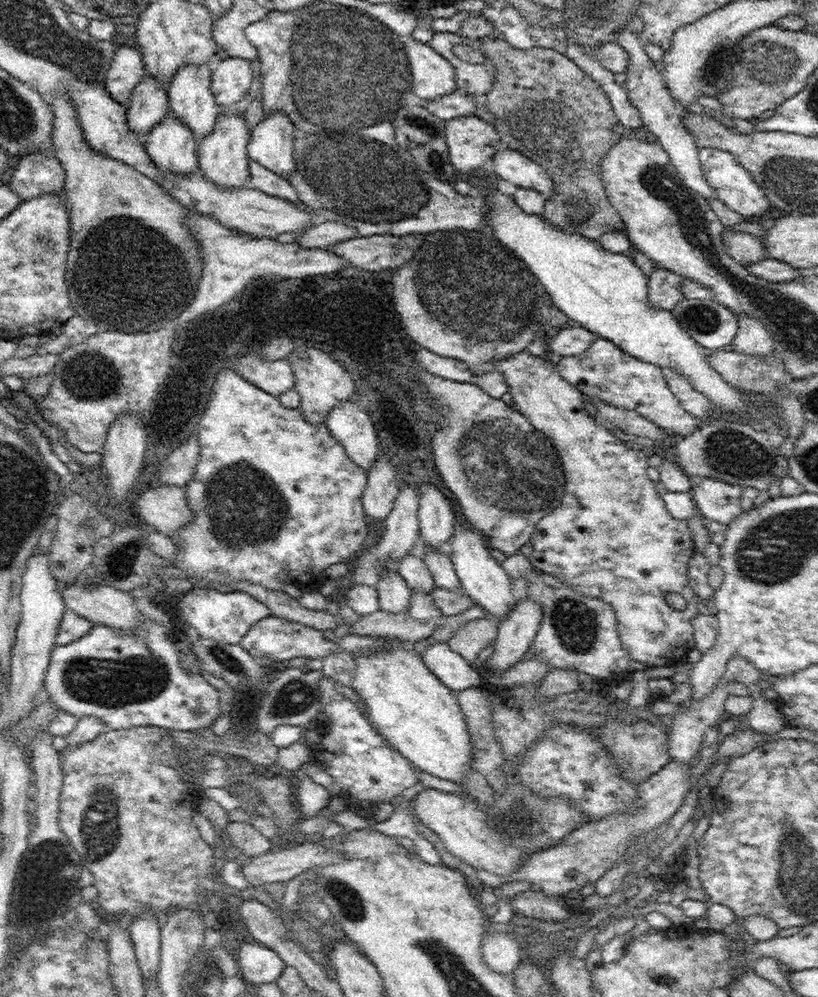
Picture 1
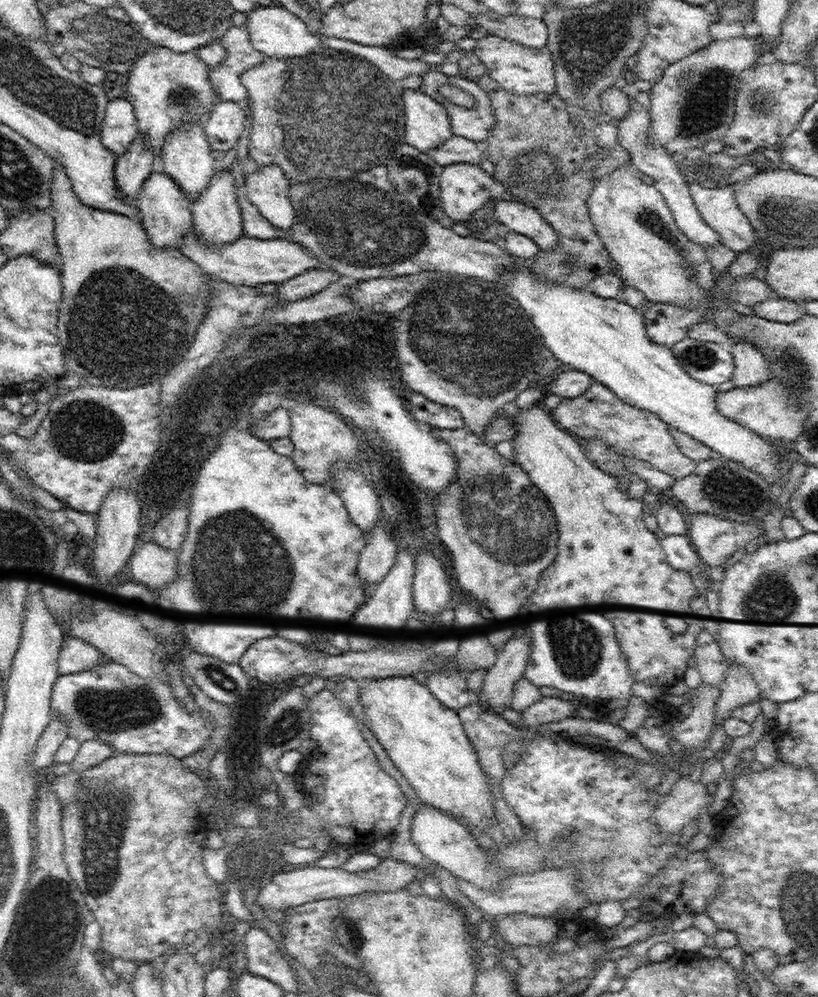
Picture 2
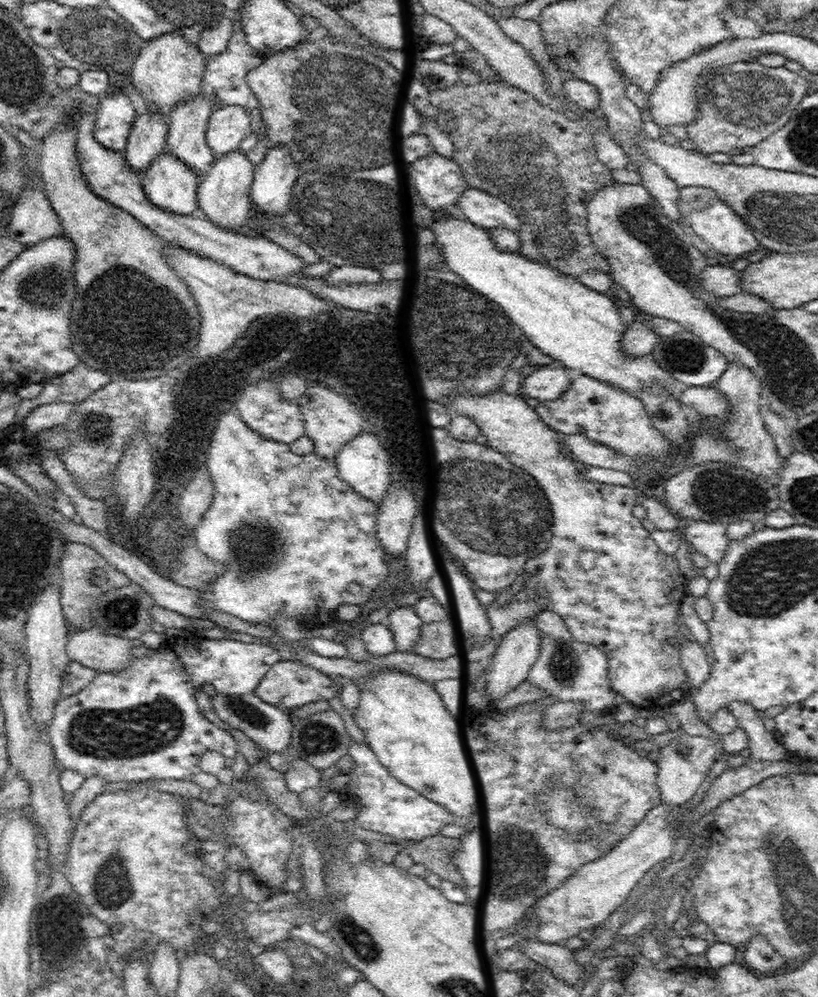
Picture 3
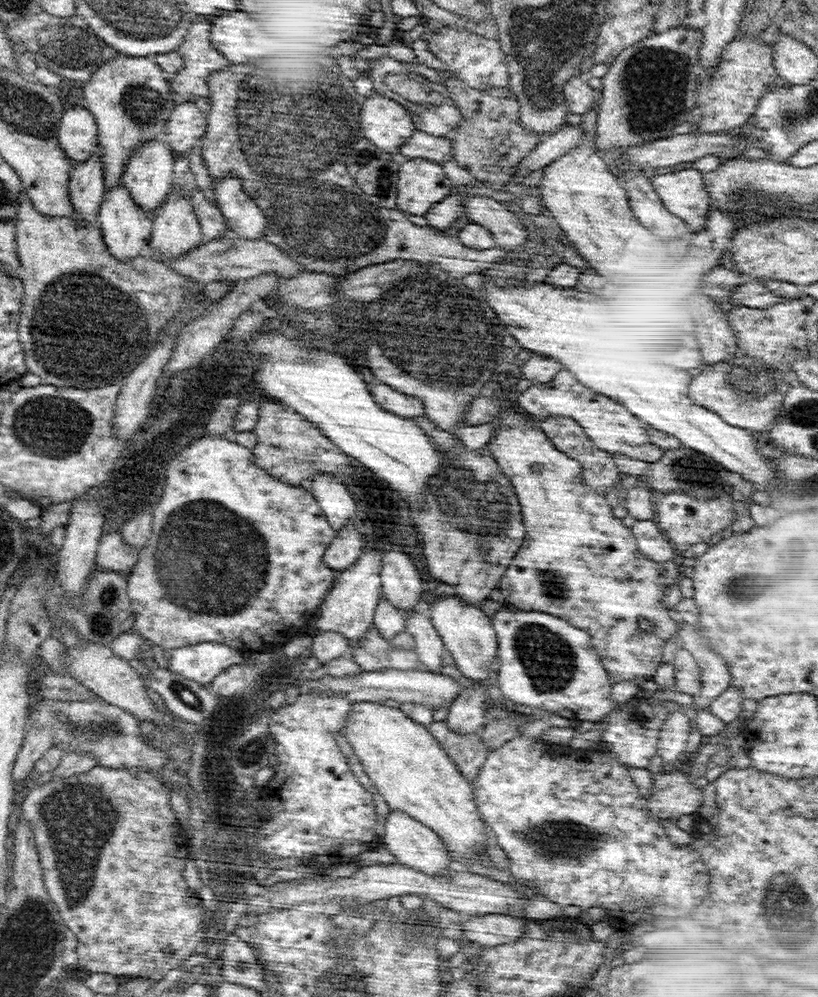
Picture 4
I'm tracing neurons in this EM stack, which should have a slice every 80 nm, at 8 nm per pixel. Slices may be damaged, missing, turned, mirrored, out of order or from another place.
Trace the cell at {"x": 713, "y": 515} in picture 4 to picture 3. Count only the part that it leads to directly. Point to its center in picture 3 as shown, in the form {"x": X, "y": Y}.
{"x": 710, "y": 539}

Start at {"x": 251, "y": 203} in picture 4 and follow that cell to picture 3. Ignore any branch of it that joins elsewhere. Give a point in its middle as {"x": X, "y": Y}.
{"x": 274, "y": 178}

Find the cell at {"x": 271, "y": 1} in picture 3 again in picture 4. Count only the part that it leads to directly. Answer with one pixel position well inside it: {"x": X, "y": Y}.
{"x": 240, "y": 37}

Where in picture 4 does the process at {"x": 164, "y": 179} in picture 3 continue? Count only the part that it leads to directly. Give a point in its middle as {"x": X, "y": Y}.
{"x": 127, "y": 229}

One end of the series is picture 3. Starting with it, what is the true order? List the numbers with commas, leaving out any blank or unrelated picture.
3, 1, 2, 4

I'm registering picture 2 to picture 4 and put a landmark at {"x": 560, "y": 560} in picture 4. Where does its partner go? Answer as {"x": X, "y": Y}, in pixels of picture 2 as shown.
{"x": 589, "y": 581}

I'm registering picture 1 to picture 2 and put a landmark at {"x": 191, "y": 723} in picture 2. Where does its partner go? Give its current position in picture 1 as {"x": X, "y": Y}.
{"x": 190, "y": 697}

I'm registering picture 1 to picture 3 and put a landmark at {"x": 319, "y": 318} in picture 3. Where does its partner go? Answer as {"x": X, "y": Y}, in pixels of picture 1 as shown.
{"x": 312, "y": 273}

